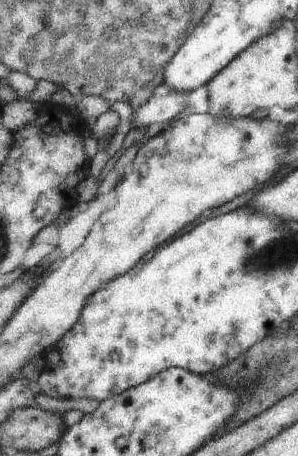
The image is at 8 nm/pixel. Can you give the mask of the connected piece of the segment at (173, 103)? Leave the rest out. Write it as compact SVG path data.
M179 91L169 92L168 95L151 97L150 101L143 105L132 115L132 129L145 133L145 129L149 129L151 125L161 125L161 123L174 122L183 114L183 109L187 107L187 93L179 93Z

